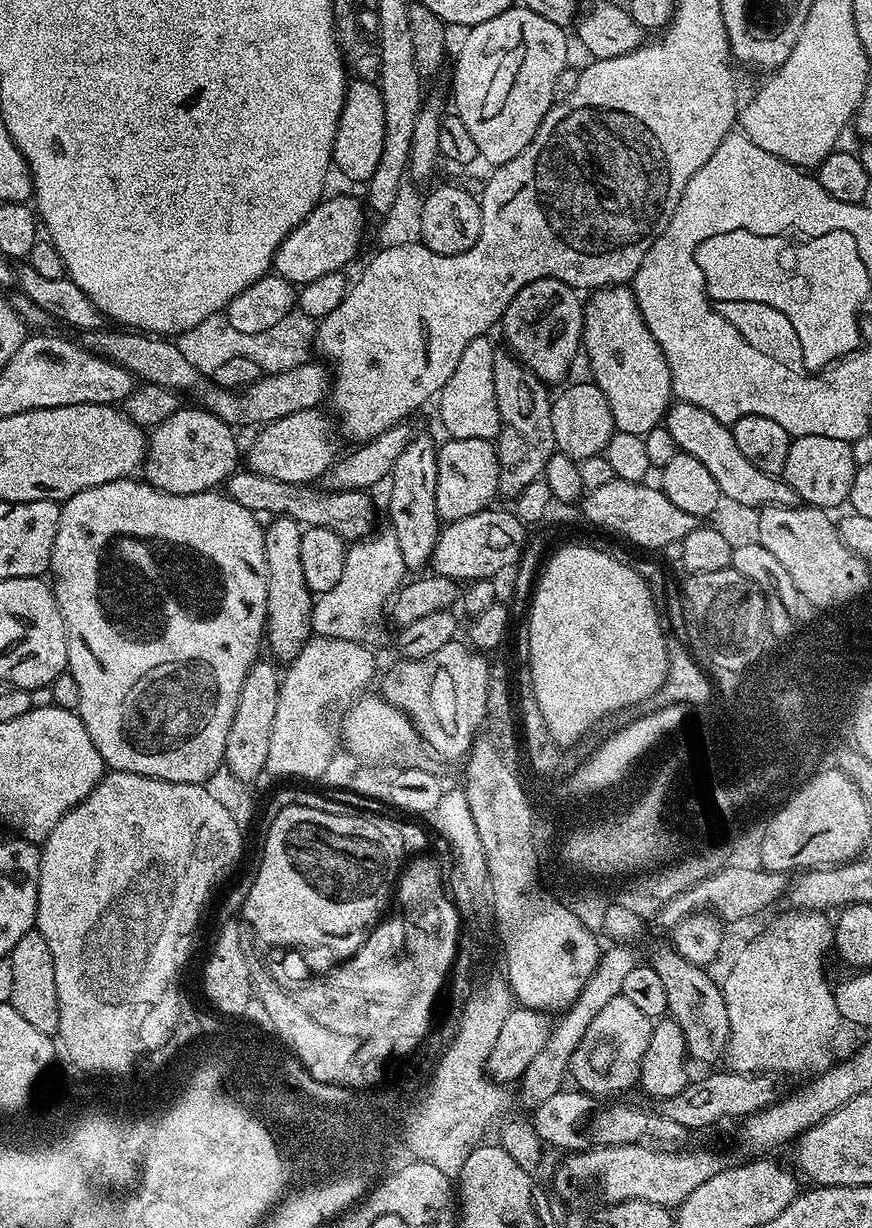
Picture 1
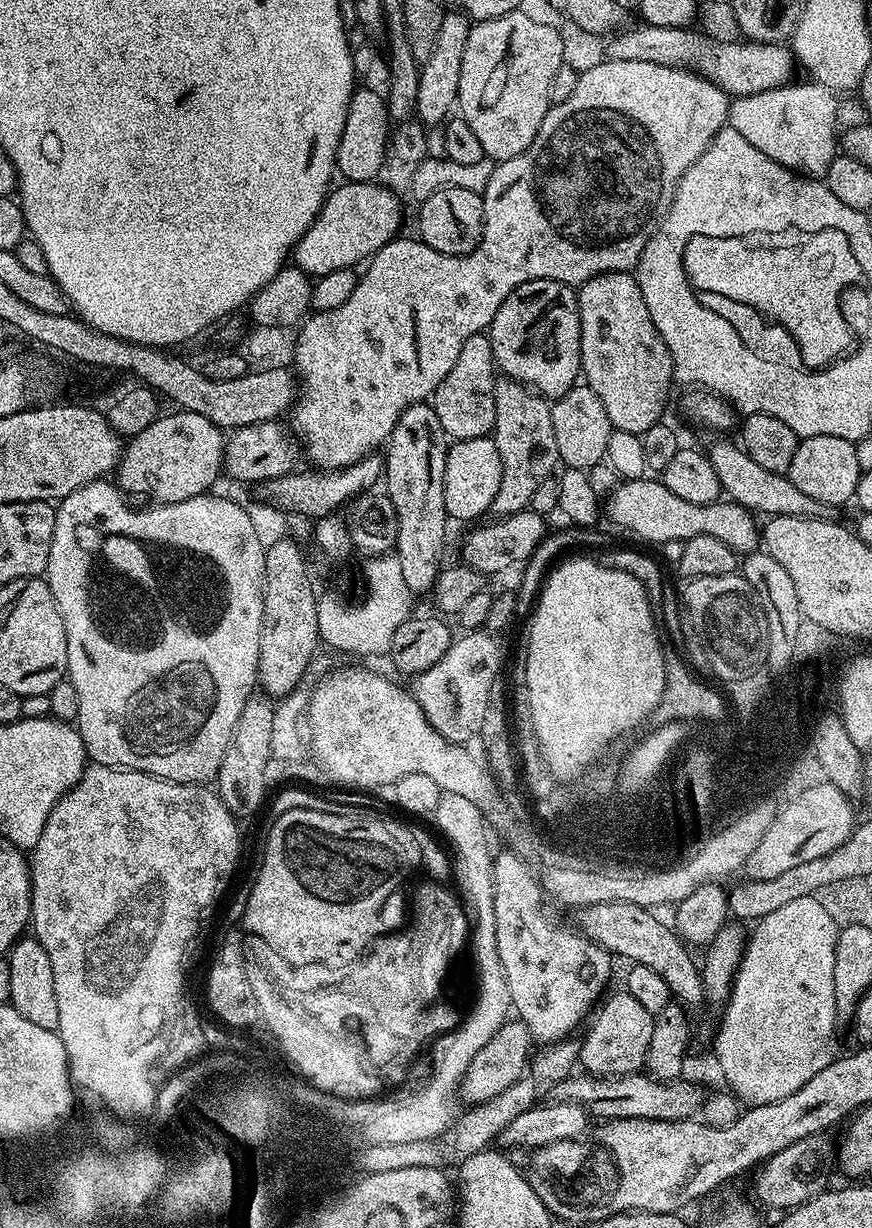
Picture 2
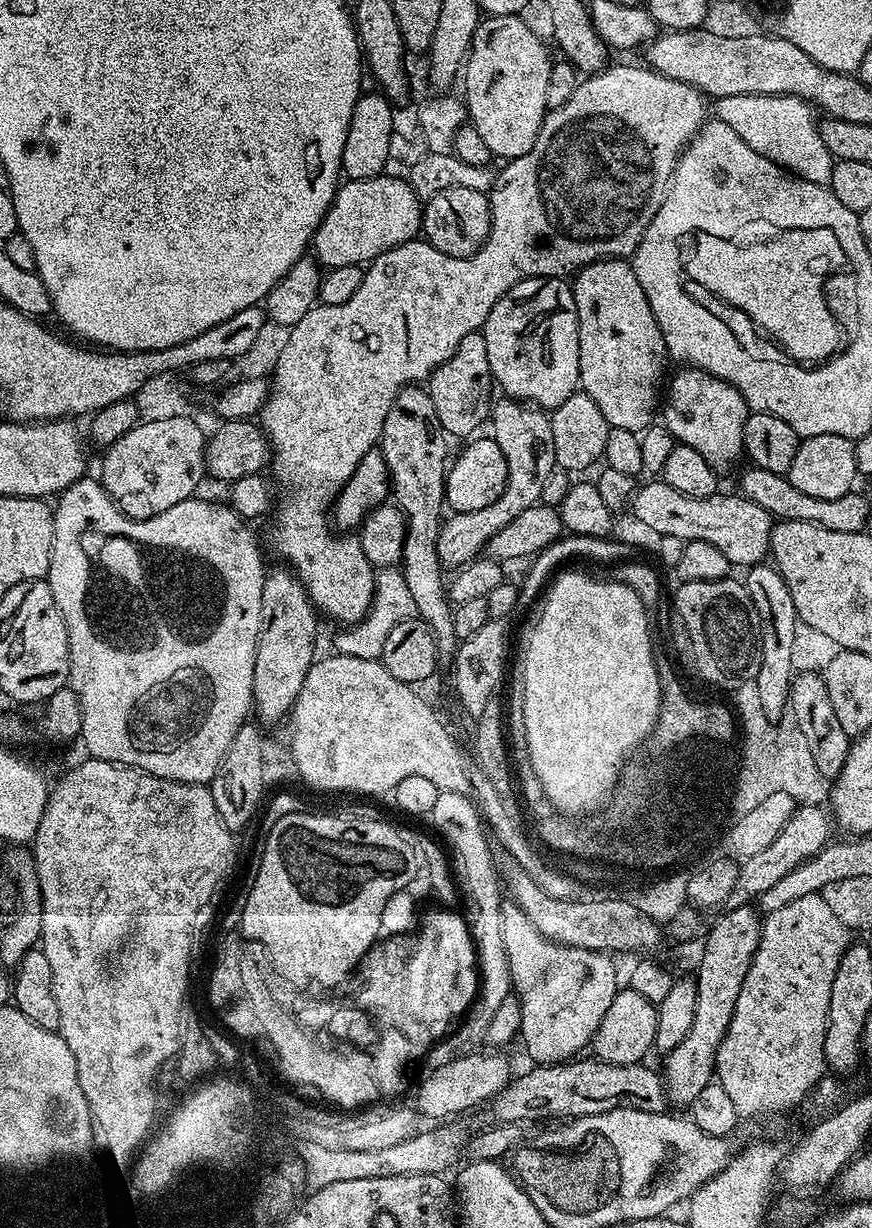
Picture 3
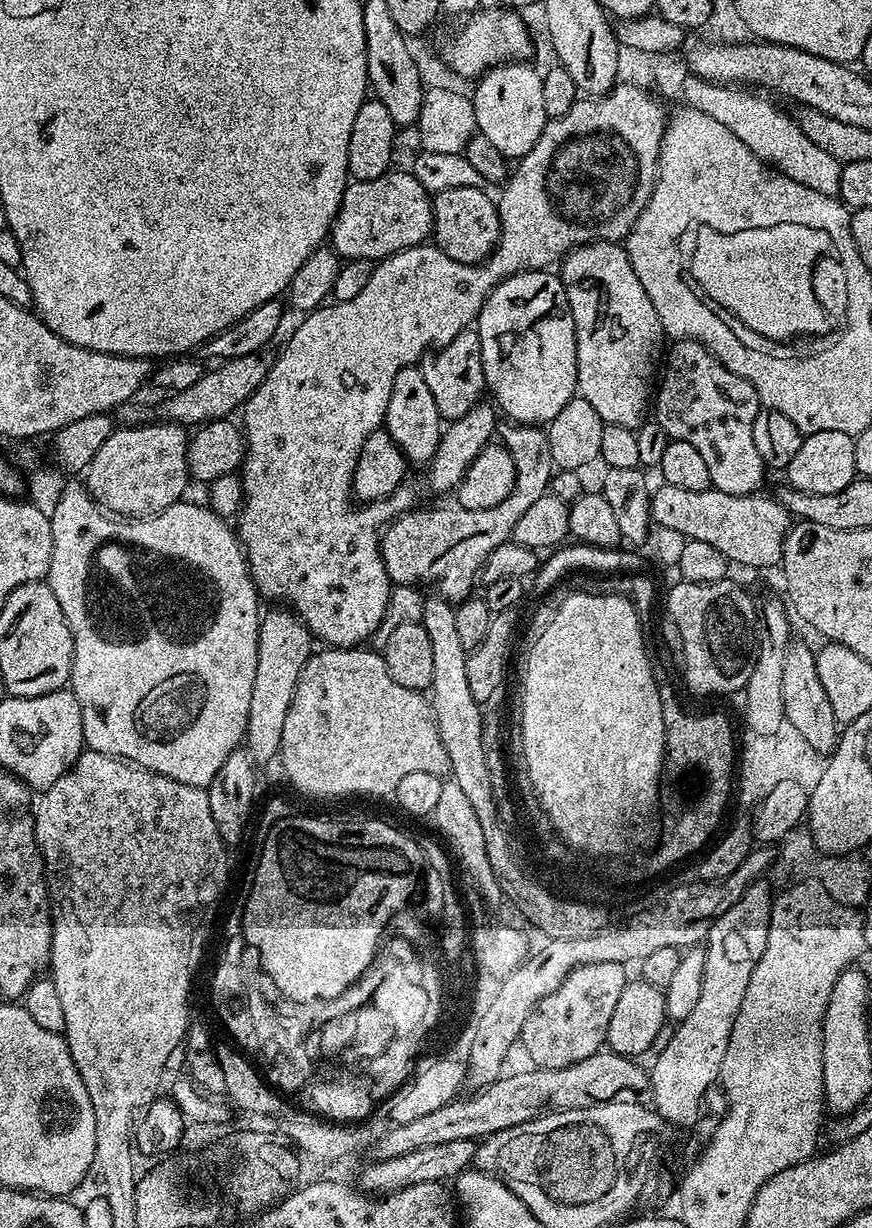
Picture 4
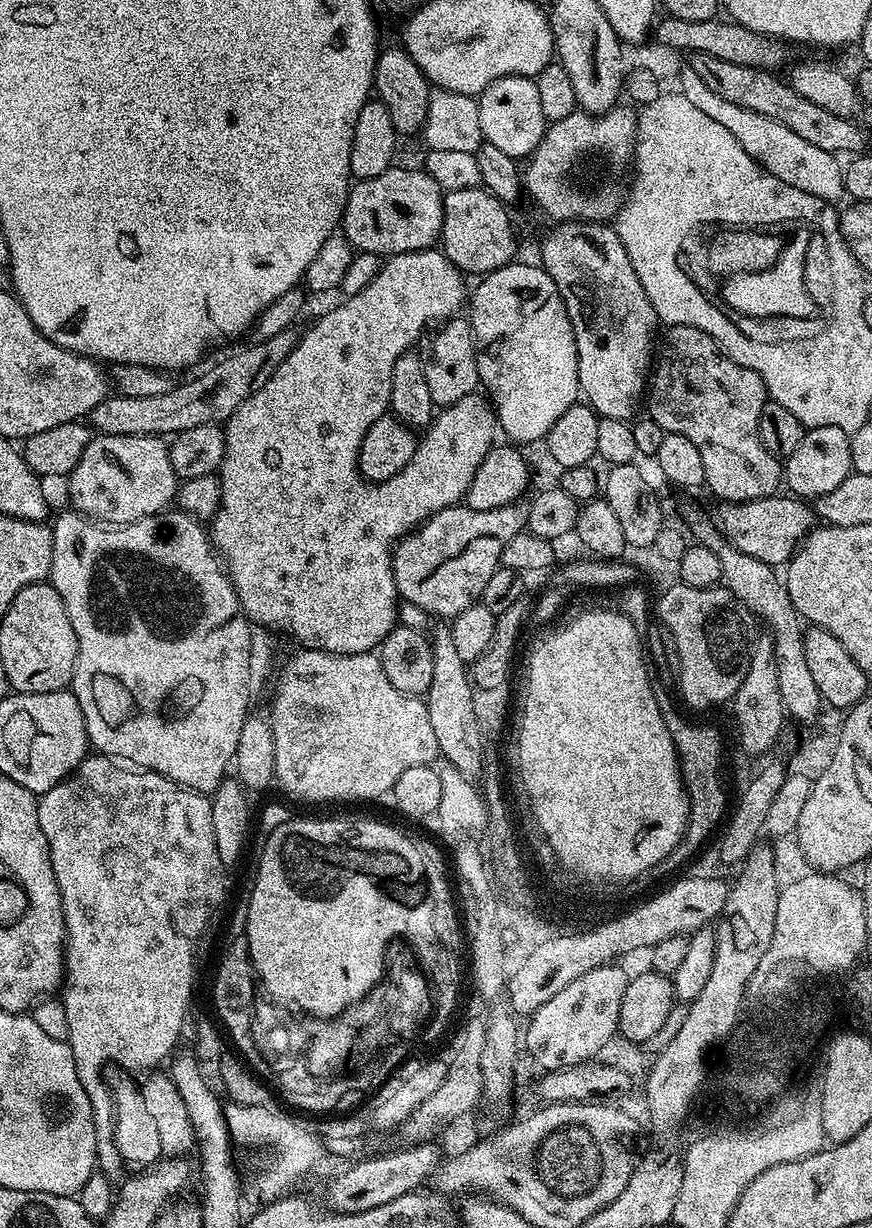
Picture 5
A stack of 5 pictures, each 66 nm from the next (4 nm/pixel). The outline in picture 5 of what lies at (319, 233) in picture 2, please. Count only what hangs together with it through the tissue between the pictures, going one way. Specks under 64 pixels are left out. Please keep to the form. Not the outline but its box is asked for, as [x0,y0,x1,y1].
[342,167,445,258]

